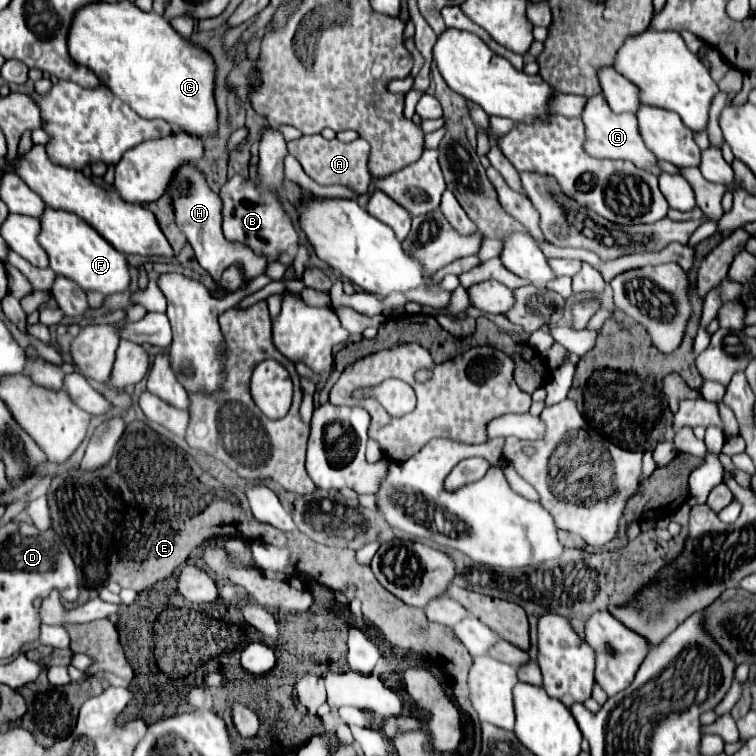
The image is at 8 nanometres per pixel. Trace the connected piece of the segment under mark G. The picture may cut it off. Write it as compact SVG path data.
M595 95L587 101L585 111L583 111L583 123L585 123L585 133L587 133L587 143L585 149L589 155L599 157L599 159L623 159L623 161L631 161L635 167L651 173L651 175L661 175L661 167L659 167L659 159L651 153L651 149L647 149L641 133L639 133L639 125L637 125L637 117L633 113L613 113L605 101L603 95Z

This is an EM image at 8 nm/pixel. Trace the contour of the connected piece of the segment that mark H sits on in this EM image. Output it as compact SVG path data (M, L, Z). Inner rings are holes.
M183 163L169 187L167 187L167 195L173 201L173 215L175 215L175 225L179 227L179 231L183 233L183 237L187 239L187 243L193 247L195 257L199 261L199 265L217 281L221 277L221 273L231 267L235 261L241 261L245 267L245 275L247 279L253 279L257 275L261 275L267 267L265 257L255 255L251 249L233 243L229 239L225 239L223 231L221 231L221 199L217 193L213 193L207 185L207 179L203 175L203 171L195 165L195 163Z

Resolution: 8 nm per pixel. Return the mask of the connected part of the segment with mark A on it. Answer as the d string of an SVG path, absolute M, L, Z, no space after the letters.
M309 135L287 143L287 149L301 163L303 171L319 185L349 185L349 187L369 187L369 143L363 139L355 139L351 143L343 143L339 139L327 141L323 135Z

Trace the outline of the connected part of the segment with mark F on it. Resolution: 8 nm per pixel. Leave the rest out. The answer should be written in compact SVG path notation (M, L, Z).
M45 209L41 217L41 235L39 235L41 247L47 251L51 269L57 275L63 275L75 283L83 291L97 291L105 297L115 293L125 293L131 287L131 269L123 253L119 253L111 243L107 243L91 225L83 223L73 213L53 211Z

